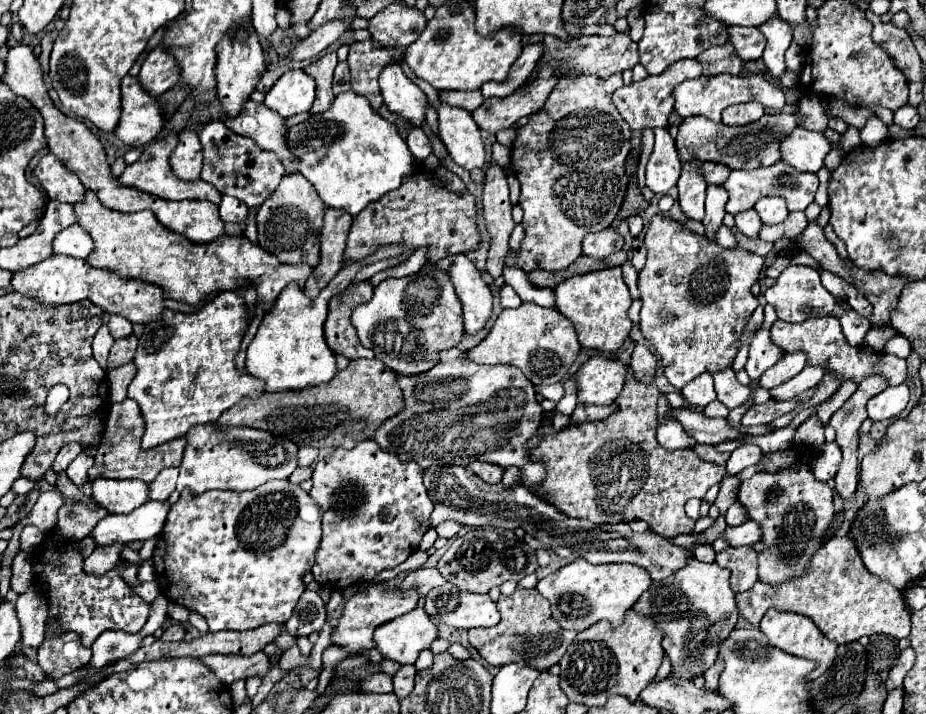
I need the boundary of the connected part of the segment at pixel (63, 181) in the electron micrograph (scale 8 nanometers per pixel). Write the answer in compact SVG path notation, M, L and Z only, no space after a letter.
M45 154L37 168L33 170L33 176L39 180L39 184L45 188L49 200L75 204L83 198L85 188L79 182L77 176L73 176L55 156Z

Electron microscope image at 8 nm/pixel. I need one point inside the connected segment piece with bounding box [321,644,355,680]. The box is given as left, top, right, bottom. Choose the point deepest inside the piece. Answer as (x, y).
(333, 655)

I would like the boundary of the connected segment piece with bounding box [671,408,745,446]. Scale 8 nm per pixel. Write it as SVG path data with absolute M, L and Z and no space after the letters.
M681 408L681 410L671 410L671 416L677 418L685 432L695 438L697 444L721 444L725 440L737 440L745 438L743 432L739 432L735 426L727 422L727 418L707 418L699 412L693 412L691 408Z

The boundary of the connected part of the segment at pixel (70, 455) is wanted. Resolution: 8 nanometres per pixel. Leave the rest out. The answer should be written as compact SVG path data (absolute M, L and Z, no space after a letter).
M75 442L65 444L65 446L61 448L61 452L57 454L55 462L53 462L53 472L55 472L55 474L65 472L67 466L69 466L69 462L71 462L77 454L81 454L81 444L75 444Z

